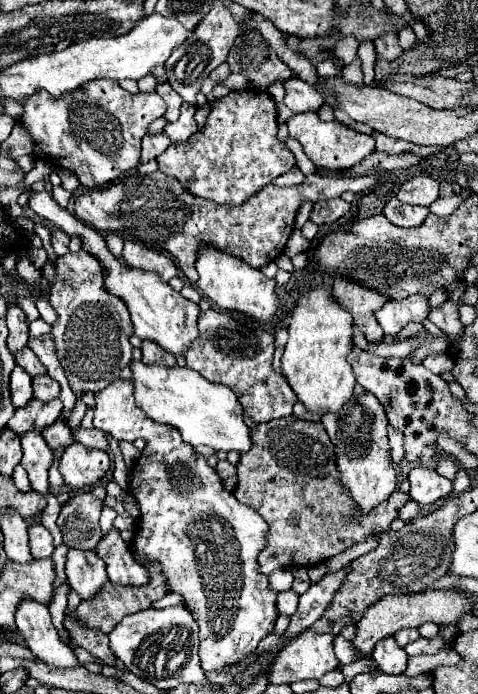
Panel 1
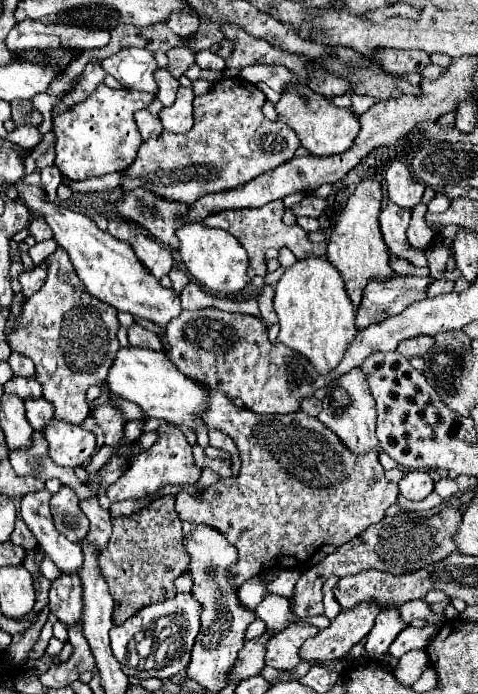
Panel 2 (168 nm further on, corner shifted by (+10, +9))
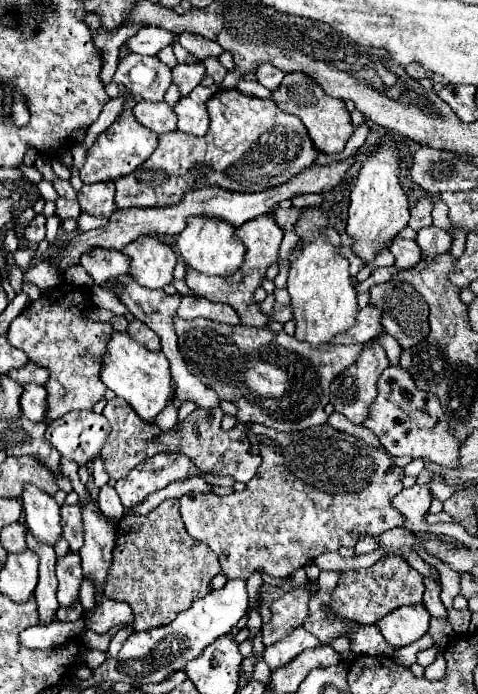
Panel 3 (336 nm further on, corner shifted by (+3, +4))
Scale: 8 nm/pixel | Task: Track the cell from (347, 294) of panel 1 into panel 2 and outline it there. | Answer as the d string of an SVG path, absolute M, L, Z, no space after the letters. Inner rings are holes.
M363 181L357 185L355 193L349 197L349 203L341 215L341 219L335 225L335 231L327 245L327 259L331 265L337 267L337 271L343 277L345 291L357 311L361 303L363 289L369 281L389 281L397 273L389 265L389 249L385 247L385 241L379 231L379 211L381 211L381 199L383 191L377 181Z

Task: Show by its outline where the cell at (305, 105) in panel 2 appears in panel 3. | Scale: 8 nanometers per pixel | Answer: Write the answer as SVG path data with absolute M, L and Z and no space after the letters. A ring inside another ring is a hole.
M288 72L284 76L284 80L280 82L280 88L272 90L272 100L276 102L276 106L286 112L286 114L294 114L298 116L304 126L308 128L308 134L314 142L314 146L324 152L324 154L334 154L334 152L342 152L348 138L352 136L352 124L350 124L350 112L346 110L344 102L338 98L328 96L320 86L314 84L316 80L312 80L310 76L302 74L302 72Z

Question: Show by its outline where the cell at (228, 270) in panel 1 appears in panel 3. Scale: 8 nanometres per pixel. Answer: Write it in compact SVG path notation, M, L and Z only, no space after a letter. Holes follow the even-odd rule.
M212 216L188 218L186 228L176 238L176 248L188 266L192 266L194 270L202 274L210 274L210 276L234 274L240 268L244 260L244 252L246 252L244 244L236 236L236 226L230 226L226 220L212 218Z

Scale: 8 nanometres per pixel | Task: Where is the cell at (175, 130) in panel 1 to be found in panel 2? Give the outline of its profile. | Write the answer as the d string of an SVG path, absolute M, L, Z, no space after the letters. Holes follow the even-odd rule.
M179 87L177 91L177 99L171 107L161 109L159 119L163 123L163 129L169 133L187 133L193 127L193 111L191 111L191 103L193 103L193 91L187 87Z

